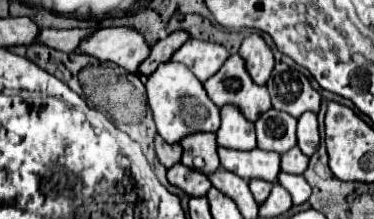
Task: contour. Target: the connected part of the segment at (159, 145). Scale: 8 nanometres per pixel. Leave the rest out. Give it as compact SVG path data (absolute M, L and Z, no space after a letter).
M159 136L155 138L155 150L157 150L157 156L159 156L159 162L165 166L165 168L171 168L175 162L181 160L181 146L171 146L167 142L163 142Z

